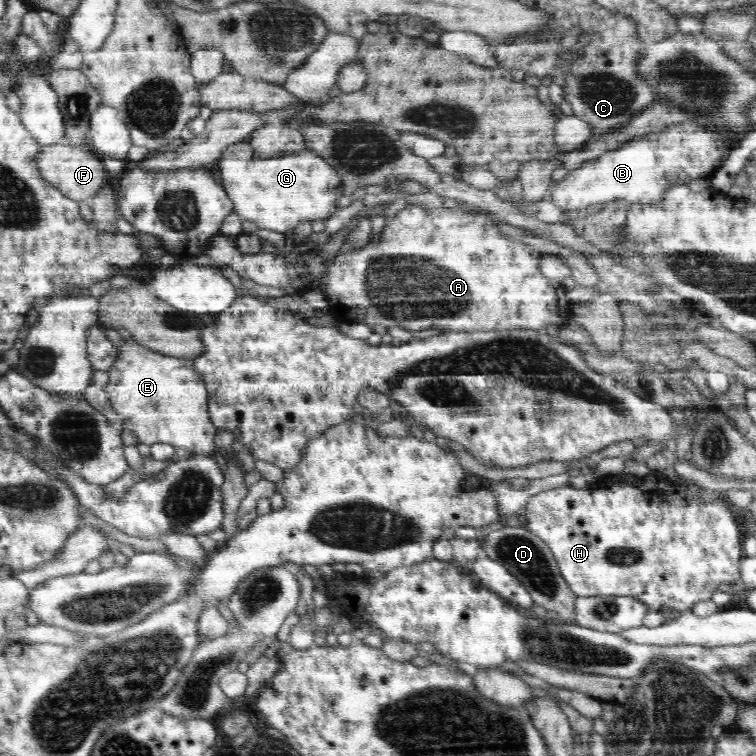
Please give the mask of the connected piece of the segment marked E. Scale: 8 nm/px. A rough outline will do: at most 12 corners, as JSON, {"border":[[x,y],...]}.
{"border":[[128,342],[109,402],[144,444],[214,453],[208,389],[185,357]]}

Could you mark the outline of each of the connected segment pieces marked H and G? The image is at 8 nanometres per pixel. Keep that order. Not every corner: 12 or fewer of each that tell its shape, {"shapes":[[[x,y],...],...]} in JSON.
{"shapes":[[[653,472],[526,504],[576,597],[680,613],[741,578],[724,493]],[[306,147],[216,164],[234,211],[285,233],[325,222],[338,171]]]}

